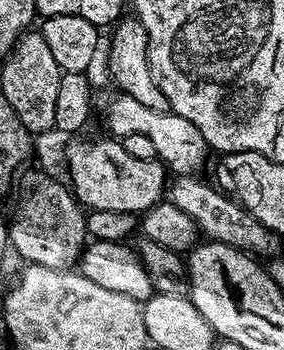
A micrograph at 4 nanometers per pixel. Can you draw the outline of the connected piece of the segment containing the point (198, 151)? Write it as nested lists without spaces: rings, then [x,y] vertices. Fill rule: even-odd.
[[[120,92],[112,99],[106,108],[106,124],[113,137],[122,139],[128,134],[143,134],[151,139],[152,146],[156,149],[156,158],[176,176],[195,176],[201,173],[210,147],[204,134],[186,118],[181,118],[171,112],[154,111],[150,107],[141,105],[136,98]]]

